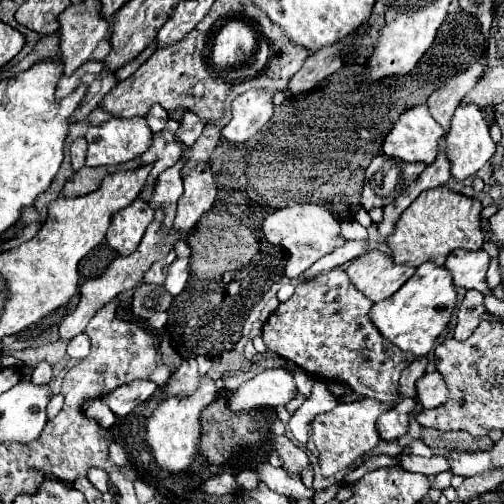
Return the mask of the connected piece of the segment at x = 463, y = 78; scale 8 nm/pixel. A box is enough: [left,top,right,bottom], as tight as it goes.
[428,55,486,129]

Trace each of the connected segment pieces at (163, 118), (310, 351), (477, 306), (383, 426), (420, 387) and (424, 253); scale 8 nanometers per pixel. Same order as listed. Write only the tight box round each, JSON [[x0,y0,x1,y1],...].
[[144,105,168,133],[262,269,416,401],[454,291,486,341],[376,399,416,443],[416,371,448,409],[386,187,484,267]]

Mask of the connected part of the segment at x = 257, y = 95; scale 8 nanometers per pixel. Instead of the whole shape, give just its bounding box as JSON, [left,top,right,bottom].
[222,89,274,143]

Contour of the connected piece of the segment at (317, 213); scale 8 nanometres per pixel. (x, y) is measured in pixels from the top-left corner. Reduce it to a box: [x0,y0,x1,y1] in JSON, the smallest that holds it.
[262,205,344,279]

